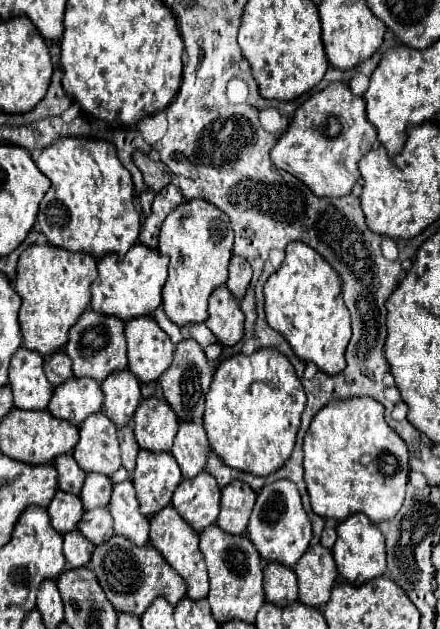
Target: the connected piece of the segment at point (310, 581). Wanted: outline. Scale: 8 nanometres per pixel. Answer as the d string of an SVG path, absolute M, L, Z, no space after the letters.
M312 545L296 563L294 573L298 577L298 601L314 609L322 609L328 603L330 589L338 579L330 549Z

